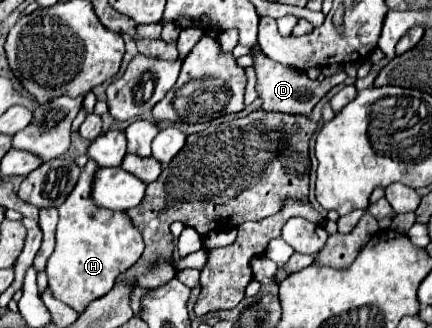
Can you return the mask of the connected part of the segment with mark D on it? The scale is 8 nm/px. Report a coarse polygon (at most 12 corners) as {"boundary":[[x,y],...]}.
{"boundary":[[251,50],[267,112],[309,114],[347,76],[307,74]]}

